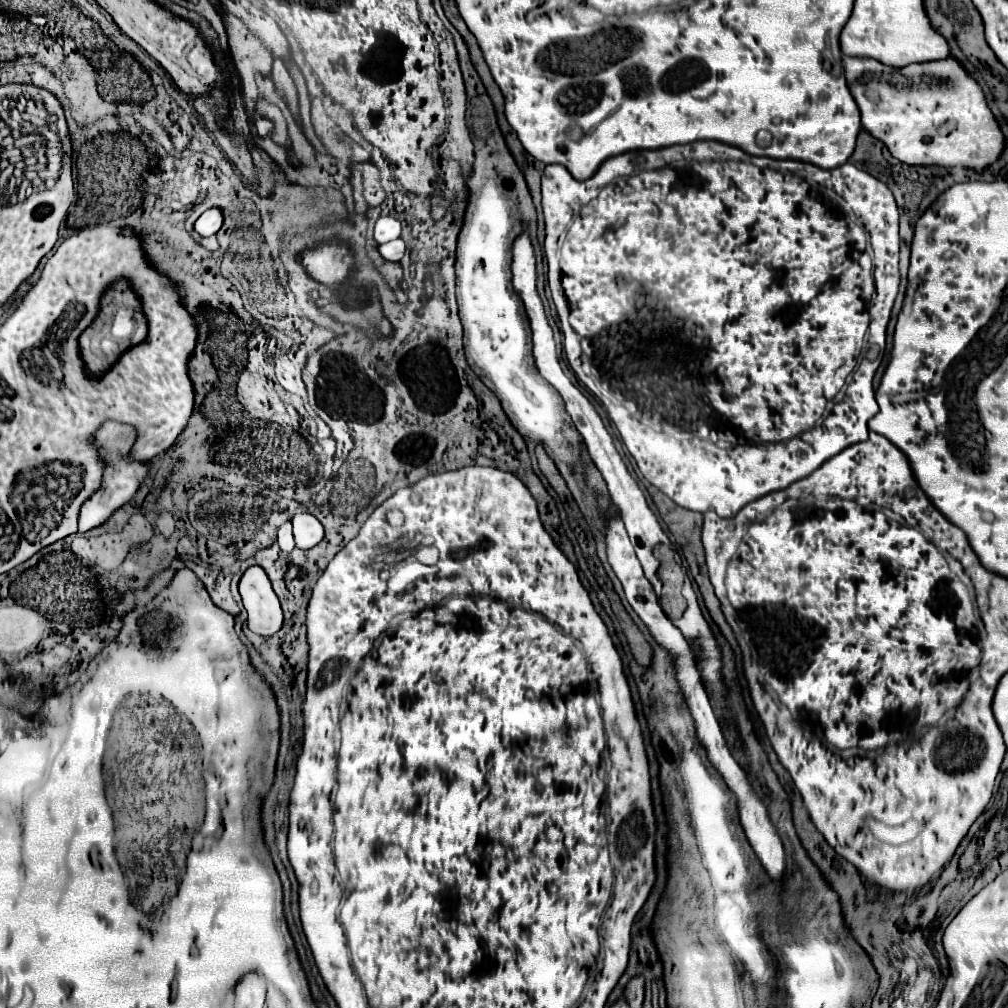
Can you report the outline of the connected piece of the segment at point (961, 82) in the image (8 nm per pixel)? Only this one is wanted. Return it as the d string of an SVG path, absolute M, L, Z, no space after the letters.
M843 57L843 67L861 111L863 129L883 141L901 163L985 171L1001 159L1005 135L977 79L955 57L905 67L889 67L867 57Z

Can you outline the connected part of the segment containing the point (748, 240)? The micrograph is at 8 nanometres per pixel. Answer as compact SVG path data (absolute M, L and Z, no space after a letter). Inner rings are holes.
M699 141L699 159L715 159L715 163L699 163L699 167L695 167L695 171L687 171L687 175L679 175L675 167L655 167L655 171L639 171L639 175L627 175L627 179L625 177L611 179L607 187L599 185L599 171L587 181L577 181L561 165L547 165L541 177L541 195L543 195L541 205L545 217L543 247L548 264L547 273L551 281L557 279L561 281L569 309L567 319L563 319L565 321L563 333L567 333L565 345L569 345L565 347L567 361L575 371L577 379L605 405L611 421L619 429L621 439L629 449L629 453L633 455L633 459L637 461L637 467L643 473L643 477L659 491L663 491L669 499L673 499L679 507L699 513L715 511L719 517L735 517L747 503L771 491L789 487L791 483L811 475L827 459L835 457L849 445L867 441L869 435L867 421L879 411L871 381L882 358L877 357L871 361L863 355L861 359L861 349L865 347L863 340L867 339L869 343L879 345L881 353L885 350L886 328L900 286L899 267L897 267L901 243L899 211L889 187L877 181L875 177L867 175L865 171L859 171L851 163L827 171L829 173L827 185L833 187L831 191L829 187L821 187L819 183L807 183L803 178L805 163L796 160L751 157L743 151L739 151L739 155L715 155L715 141ZM807 197L811 199L811 205L801 203ZM787 247L791 247L791 255L795 255L797 267L799 259L807 263L807 273L793 267L789 257L787 263L781 261L781 255L787 255ZM649 343L673 343L673 345L669 345L669 349L665 351L667 355L665 353L649 355ZM611 353L617 353L619 359L619 365L615 367L611 367ZM665 357L673 357L671 359L673 363L681 363L679 367L683 367L683 371L691 371L693 375L675 373L679 367L671 367L671 363L667 363ZM849 373L851 383L845 391L845 397L839 403L835 403L833 411L825 417L823 425L815 425L821 419L827 401L831 401L845 385Z

